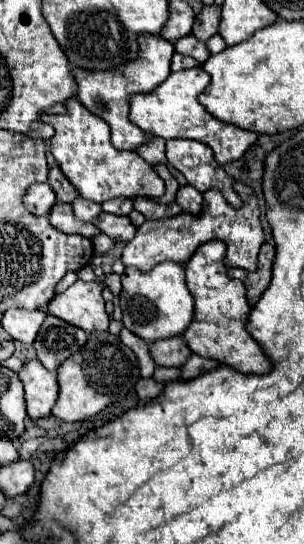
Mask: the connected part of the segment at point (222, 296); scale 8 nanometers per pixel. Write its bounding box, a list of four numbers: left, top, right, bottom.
[183,241,271,373]

